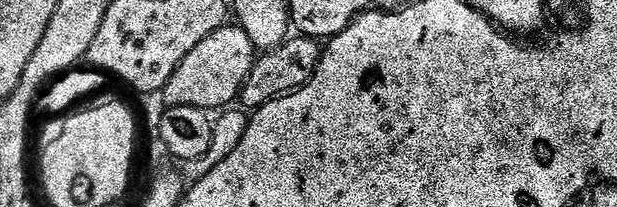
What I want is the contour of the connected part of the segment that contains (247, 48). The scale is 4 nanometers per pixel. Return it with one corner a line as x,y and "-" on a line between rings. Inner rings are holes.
236,25
221,27
211,37
203,37
183,61
179,61
179,69
171,73
171,81
167,81
163,92
165,107
187,105
200,111
210,113
220,112
228,108
229,103
241,94
241,87
247,81
247,73
251,73
255,48
251,37
243,33
243,29

